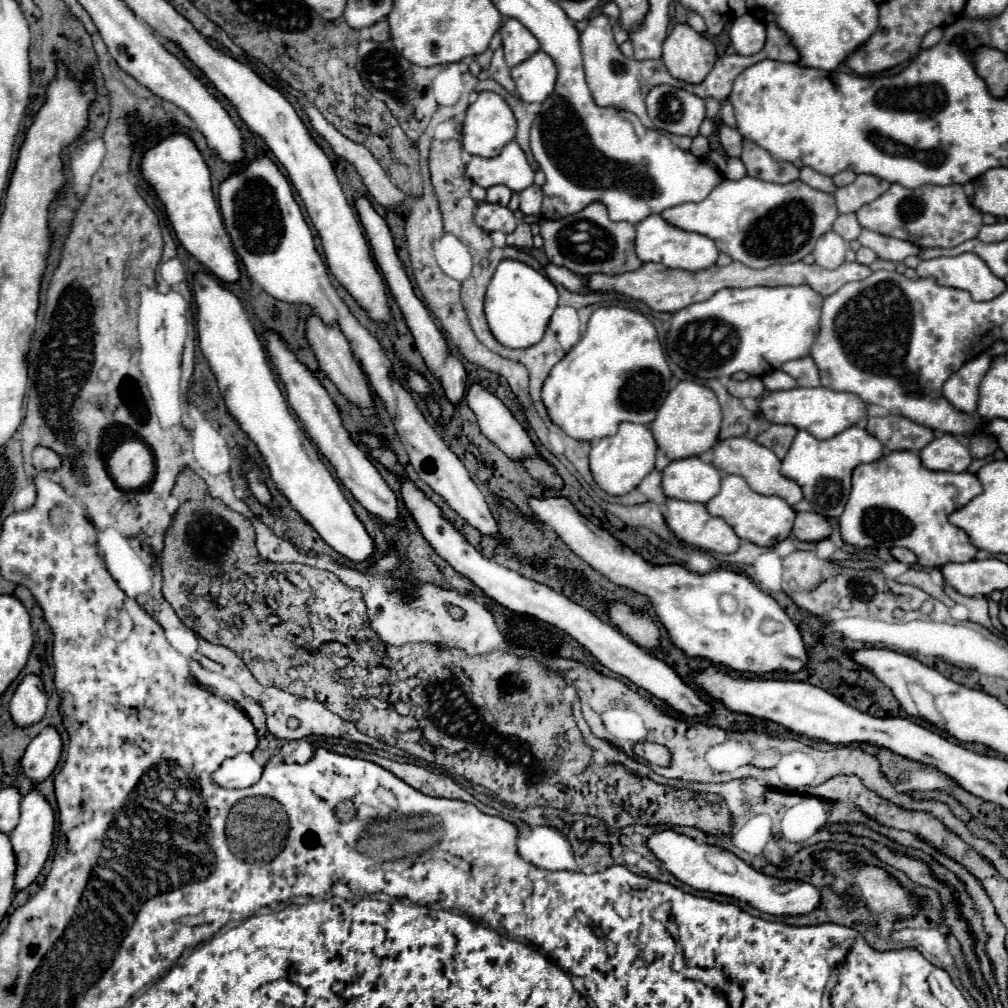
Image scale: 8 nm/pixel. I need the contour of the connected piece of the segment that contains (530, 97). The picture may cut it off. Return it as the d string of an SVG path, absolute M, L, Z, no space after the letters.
M539 50L525 62L511 68L511 76L517 84L517 94L521 100L543 102L553 92L557 70L555 62Z

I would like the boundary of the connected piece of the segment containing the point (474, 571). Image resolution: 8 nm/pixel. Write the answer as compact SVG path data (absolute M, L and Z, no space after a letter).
M405 480L401 484L401 492L403 492L403 502L407 506L407 510L413 514L419 530L423 532L423 536L427 538L427 542L435 548L435 552L445 558L459 574L467 576L469 580L473 580L489 598L493 598L495 602L499 602L501 606L519 612L519 614L529 614L535 616L547 624L557 626L559 630L567 632L569 636L573 636L581 646L585 646L605 668L609 668L611 672L631 680L635 686L651 692L655 698L667 702L675 712L695 718L695 716L711 716L713 714L713 706L705 700L701 700L701 696L689 686L685 684L679 674L665 664L661 658L657 658L655 654L643 650L641 646L633 644L629 638L625 638L617 628L613 628L611 624L601 622L593 612L585 610L583 606L571 602L567 596L557 594L555 590L523 578L521 574L503 568L487 558L483 558L443 516L441 510L409 480Z

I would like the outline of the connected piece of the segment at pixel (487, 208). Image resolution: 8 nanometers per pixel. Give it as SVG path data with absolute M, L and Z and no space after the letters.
M481 202L475 212L475 224L481 226L487 232L501 230L505 234L513 232L517 228L517 220L513 212L507 206L501 204L491 204L491 202Z

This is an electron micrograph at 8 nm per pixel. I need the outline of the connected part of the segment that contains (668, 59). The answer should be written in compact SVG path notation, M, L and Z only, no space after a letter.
M677 24L663 44L663 64L669 74L687 84L701 84L717 60L713 42L691 30L687 24Z

